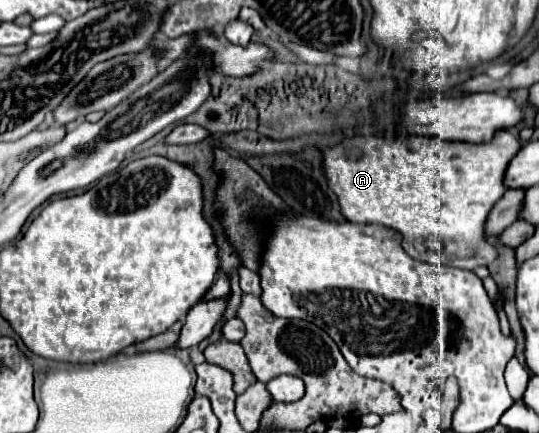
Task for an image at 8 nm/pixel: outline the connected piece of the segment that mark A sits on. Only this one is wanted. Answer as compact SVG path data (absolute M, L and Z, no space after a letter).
M503 130L491 142L447 142L439 138L411 136L385 139L377 136L355 136L325 150L325 174L331 190L339 196L343 216L357 224L383 224L403 234L403 248L409 256L445 264L461 270L489 266L499 258L495 244L487 240L487 218L497 200L509 190L505 186L505 170L513 156L521 150L521 142Z

